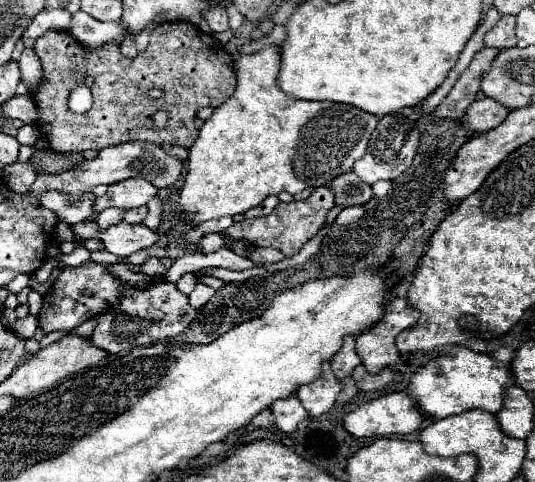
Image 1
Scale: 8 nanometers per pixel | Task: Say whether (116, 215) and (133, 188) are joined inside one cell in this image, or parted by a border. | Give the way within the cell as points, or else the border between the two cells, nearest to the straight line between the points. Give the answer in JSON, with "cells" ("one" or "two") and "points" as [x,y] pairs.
{"cells":"two","points":[[96,221],[96,219],[99,217],[99,214],[103,212],[103,210],[106,210],[107,208],[120,208],[124,211]]}

